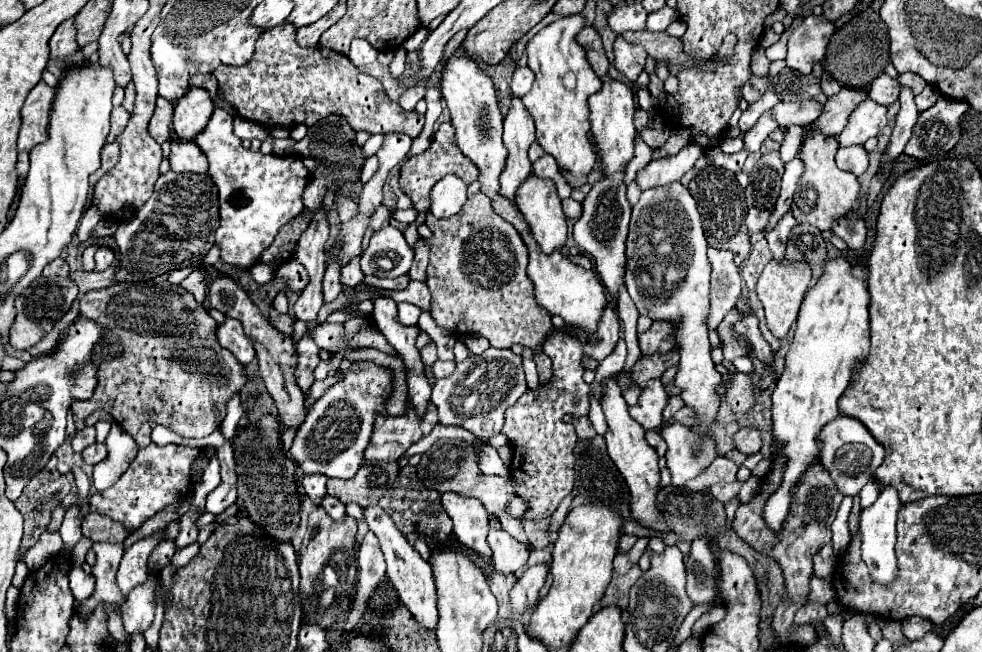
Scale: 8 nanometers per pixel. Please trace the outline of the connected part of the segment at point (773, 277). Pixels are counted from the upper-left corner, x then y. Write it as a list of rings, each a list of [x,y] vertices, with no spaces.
[[[770,260],[764,266],[764,272],[762,272],[762,276],[756,284],[756,294],[758,294],[760,302],[764,304],[768,328],[778,340],[788,336],[788,330],[790,330],[790,326],[794,324],[794,320],[798,316],[800,304],[802,304],[808,288],[810,288],[810,264],[788,262],[788,260],[782,260],[782,262]]]

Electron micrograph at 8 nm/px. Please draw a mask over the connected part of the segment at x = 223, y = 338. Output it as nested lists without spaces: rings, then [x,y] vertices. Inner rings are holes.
[[[226,318],[222,324],[216,328],[216,338],[222,348],[230,350],[240,364],[248,364],[254,358],[254,346],[248,340],[248,336],[242,330],[242,324],[238,320]]]

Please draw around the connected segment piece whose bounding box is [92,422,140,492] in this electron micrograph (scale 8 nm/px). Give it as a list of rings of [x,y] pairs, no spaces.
[[[112,422],[112,430],[104,444],[108,448],[108,456],[94,466],[92,476],[92,484],[98,492],[110,488],[118,480],[118,476],[128,470],[128,464],[136,458],[136,452],[140,450],[138,444],[128,436],[128,432],[124,432],[116,422]]]

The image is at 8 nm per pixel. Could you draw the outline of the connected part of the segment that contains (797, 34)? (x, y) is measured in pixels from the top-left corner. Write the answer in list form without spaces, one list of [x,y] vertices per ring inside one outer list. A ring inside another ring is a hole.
[[[806,16],[802,26],[798,26],[788,40],[786,64],[802,74],[812,72],[814,62],[824,58],[826,46],[834,32],[834,22],[824,20],[824,16]]]

